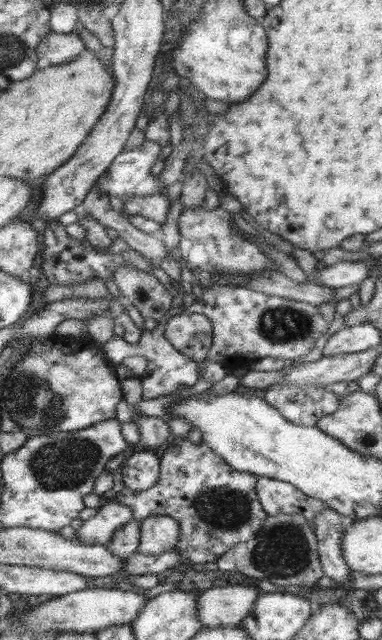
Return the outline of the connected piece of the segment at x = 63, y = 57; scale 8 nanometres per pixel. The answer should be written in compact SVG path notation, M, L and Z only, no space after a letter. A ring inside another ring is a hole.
M76 31L73 33L53 32L37 49L39 65L43 67L69 64L71 60L82 56L83 52L87 52L87 50L89 49L85 47Z

